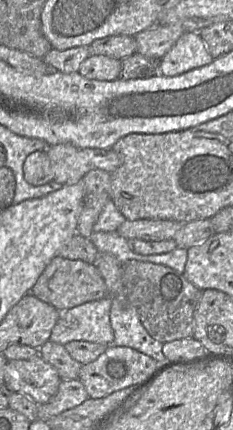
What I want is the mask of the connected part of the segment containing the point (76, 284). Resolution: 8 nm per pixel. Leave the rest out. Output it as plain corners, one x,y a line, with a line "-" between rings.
55,256
41,273
30,292
58,311
67,310
85,302
109,296
105,282
98,269
82,260
70,260

